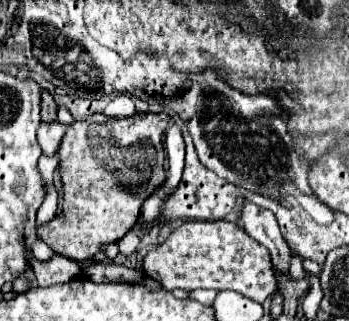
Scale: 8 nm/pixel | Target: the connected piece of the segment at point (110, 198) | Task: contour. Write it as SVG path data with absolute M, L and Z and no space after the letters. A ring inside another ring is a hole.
M95 114L85 122L67 126L59 146L59 172L63 178L61 212L41 226L37 236L57 254L75 262L93 260L101 246L119 242L137 224L141 204L165 182L163 140L169 126L171 118L167 114L135 114L117 122L107 122L103 114ZM129 168L133 168L133 182L129 182ZM117 180L121 184L135 184L135 192L125 190Z

